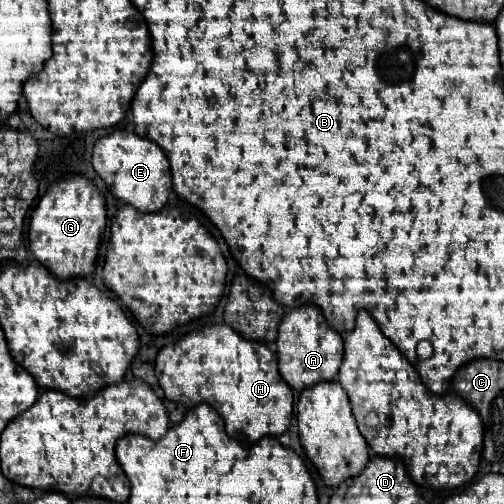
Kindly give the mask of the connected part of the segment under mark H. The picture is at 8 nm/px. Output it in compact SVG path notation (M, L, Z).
M212 324L196 334L184 336L176 346L164 346L156 356L154 372L168 400L182 404L188 410L198 404L208 404L224 418L228 436L242 446L252 446L264 436L280 436L290 428L292 390L278 372L276 354L262 342L248 342L240 338L230 326Z

